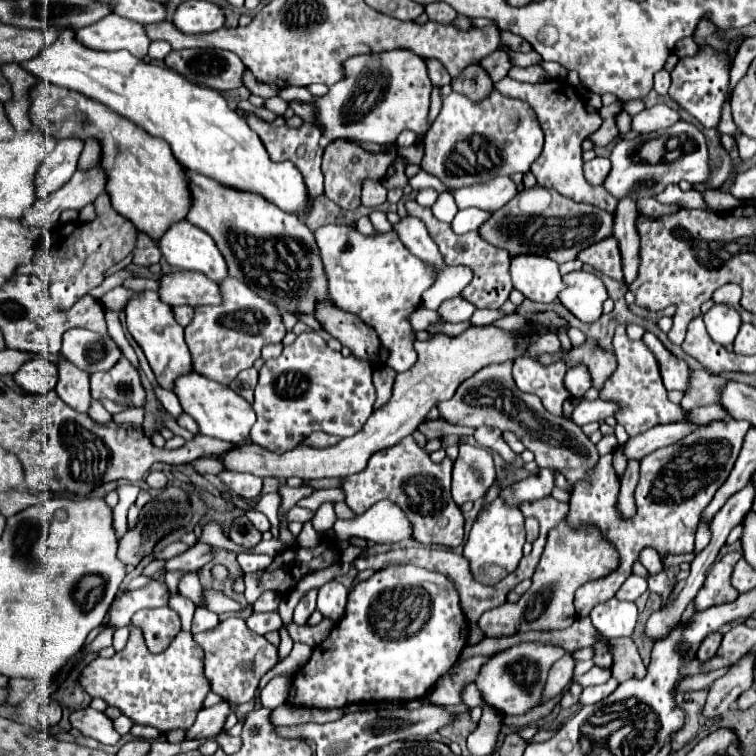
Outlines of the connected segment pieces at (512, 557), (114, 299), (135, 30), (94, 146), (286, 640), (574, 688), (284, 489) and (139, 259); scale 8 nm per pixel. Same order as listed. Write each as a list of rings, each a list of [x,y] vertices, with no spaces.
[[[502,499],[492,501],[488,509],[484,509],[478,519],[472,525],[470,537],[464,545],[464,557],[470,563],[470,571],[476,581],[484,585],[496,585],[514,569],[518,567],[522,559],[522,545],[526,543],[526,533],[524,533],[524,515],[520,509],[504,505]]]
[[[116,287],[116,289],[112,289],[108,295],[102,297],[102,303],[104,303],[106,307],[110,307],[110,309],[116,309],[116,311],[120,313],[120,311],[124,311],[126,303],[128,303],[132,297],[134,297],[134,291],[128,289],[128,293],[126,293],[126,289]]]
[[[114,13],[106,15],[104,19],[82,27],[74,29],[76,41],[82,43],[84,47],[96,49],[96,51],[116,51],[116,49],[126,49],[134,57],[144,59],[148,53],[150,39],[144,33],[144,27],[136,21],[122,19]]]
[[[88,139],[86,143],[84,143],[84,151],[82,151],[82,155],[80,155],[80,163],[78,163],[78,167],[86,167],[86,165],[94,165],[94,161],[98,161],[100,159],[100,153],[102,153],[102,147],[100,147],[100,141],[96,141],[96,139]]]
[[[282,625],[280,629],[282,629],[282,631],[278,631],[278,633],[280,633],[280,647],[278,647],[278,651],[282,653],[282,657],[286,657],[286,655],[290,653],[290,649],[292,649],[292,643],[294,643],[294,641],[292,641],[292,637],[290,637],[288,631],[286,631],[286,625]]]
[[[572,683],[572,685],[568,687],[568,693],[564,693],[564,695],[562,695],[560,705],[562,705],[564,709],[568,709],[568,707],[576,705],[576,703],[578,703],[578,693],[580,693],[580,691],[582,691],[582,685],[580,685],[580,683]]]
[[[282,485],[278,491],[280,491],[280,495],[282,495],[282,505],[280,505],[280,511],[278,511],[278,513],[282,513],[284,509],[294,507],[302,497],[310,497],[316,489],[310,487],[310,485],[302,485],[302,487],[296,487],[296,489],[292,489],[292,487],[288,487],[288,485]]]
[[[138,233],[138,245],[134,249],[134,263],[150,267],[150,265],[158,263],[160,257],[162,257],[162,253],[160,253],[158,245],[150,237],[144,237],[144,233]]]

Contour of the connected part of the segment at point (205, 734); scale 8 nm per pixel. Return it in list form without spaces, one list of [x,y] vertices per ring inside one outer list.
[[[226,701],[202,709],[202,713],[198,713],[198,717],[196,717],[194,725],[190,727],[190,731],[186,733],[186,737],[188,739],[216,737],[218,733],[222,733],[224,721],[230,713],[232,713],[232,709],[230,709],[230,703],[226,703]]]

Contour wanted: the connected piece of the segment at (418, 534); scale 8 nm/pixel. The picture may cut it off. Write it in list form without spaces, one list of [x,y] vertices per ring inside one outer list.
[[[406,437],[398,445],[374,453],[364,471],[344,479],[342,489],[348,507],[356,515],[362,515],[382,499],[390,499],[404,509],[406,517],[410,517],[416,541],[424,545],[458,547],[464,537],[464,517],[450,495],[450,471],[452,463],[448,457],[436,465],[412,437]]]

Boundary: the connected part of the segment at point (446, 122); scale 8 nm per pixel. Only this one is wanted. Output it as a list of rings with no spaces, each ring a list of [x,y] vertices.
[[[494,89],[490,93],[490,97],[486,97],[480,103],[470,103],[464,95],[450,93],[442,101],[440,115],[436,117],[436,121],[432,123],[432,127],[424,135],[422,143],[424,143],[424,157],[422,157],[420,169],[438,177],[450,191],[454,191],[454,189],[460,189],[460,187],[470,187],[470,185],[476,185],[476,183],[490,181],[498,175],[512,175],[512,173],[530,171],[530,165],[542,153],[544,135],[542,135],[542,129],[538,125],[538,119],[534,115],[534,111],[524,101],[502,97]]]

